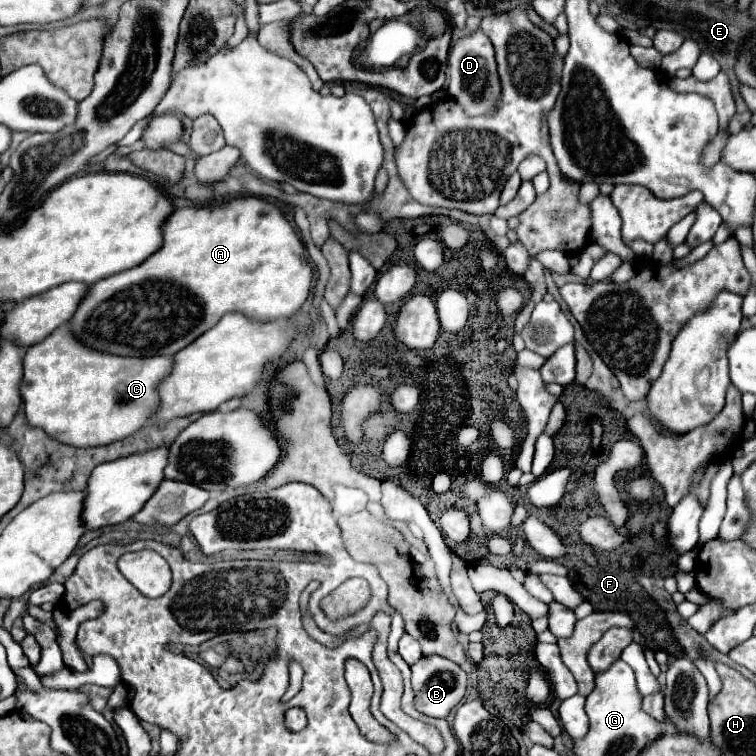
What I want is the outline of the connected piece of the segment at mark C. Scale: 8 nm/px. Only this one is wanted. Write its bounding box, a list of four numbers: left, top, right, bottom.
[20,325,174,447]

